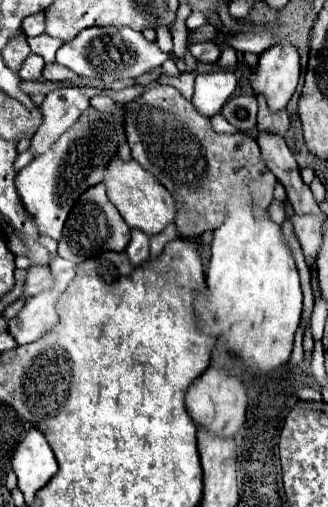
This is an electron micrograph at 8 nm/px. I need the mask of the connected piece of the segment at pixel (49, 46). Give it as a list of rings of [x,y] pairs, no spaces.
[[[39,35],[39,37],[29,37],[27,39],[29,47],[33,49],[33,53],[41,55],[45,59],[45,63],[55,63],[55,53],[57,49],[63,45],[61,39],[55,39],[51,35]]]

